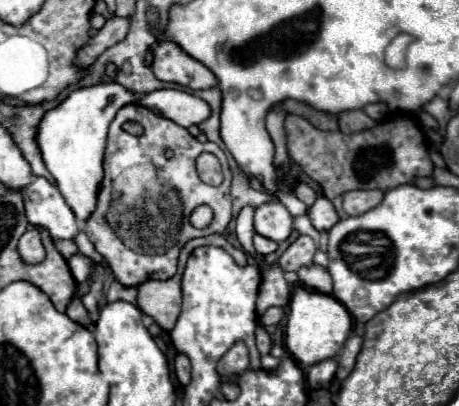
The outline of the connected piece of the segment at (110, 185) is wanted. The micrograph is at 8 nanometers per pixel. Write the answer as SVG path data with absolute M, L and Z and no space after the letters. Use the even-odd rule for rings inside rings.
M128 104L118 110L116 118L110 124L104 156L104 174L106 176L98 194L98 206L84 224L84 230L92 234L96 250L108 260L116 280L124 286L138 286L150 278L172 278L178 268L178 254L188 240L208 234L222 234L232 220L232 172L228 168L226 154L212 142L198 142L186 128L152 112L150 108ZM128 120L142 124L144 134L132 136L124 132L122 124ZM166 148L174 152L172 158L166 158ZM202 152L212 152L222 162L224 182L218 188L204 184L198 178L196 158ZM202 204L212 206L214 220L208 228L198 230L190 224L190 214L196 206Z

